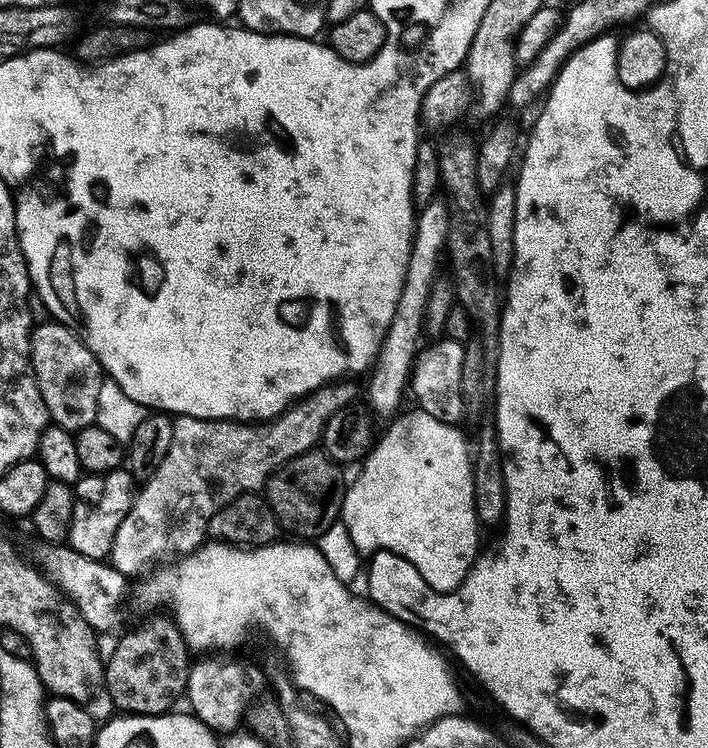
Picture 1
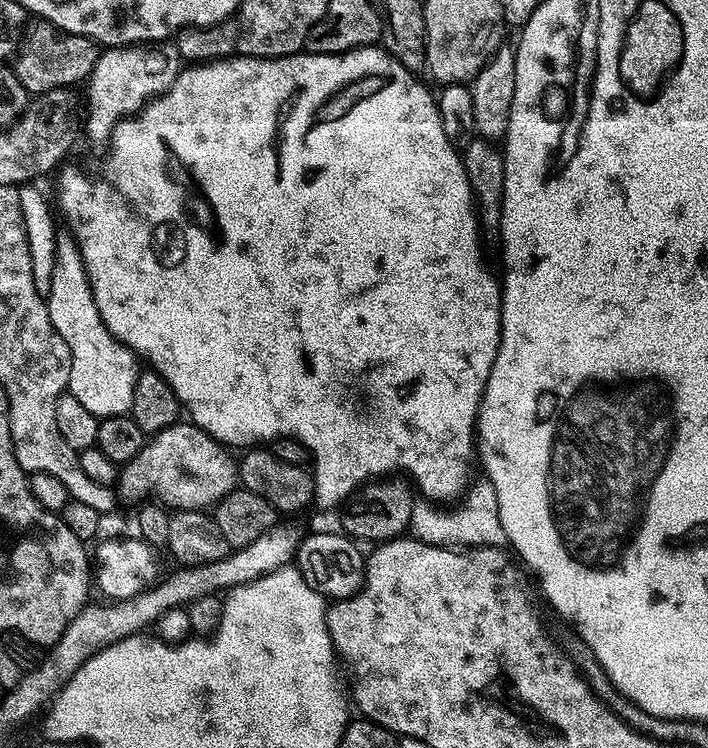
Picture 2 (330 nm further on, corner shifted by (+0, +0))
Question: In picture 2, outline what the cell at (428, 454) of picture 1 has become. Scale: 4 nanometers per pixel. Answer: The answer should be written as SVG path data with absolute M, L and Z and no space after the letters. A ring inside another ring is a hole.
M484 482L467 493L468 504L458 512L435 512L428 502L416 502L412 506L410 532L415 539L424 544L441 546L469 546L502 548L508 544L506 530L502 528L501 512L498 506L497 492L491 484ZM475 488L475 489L474 489ZM424 503L424 504L420 504ZM432 507L432 508L431 508Z

